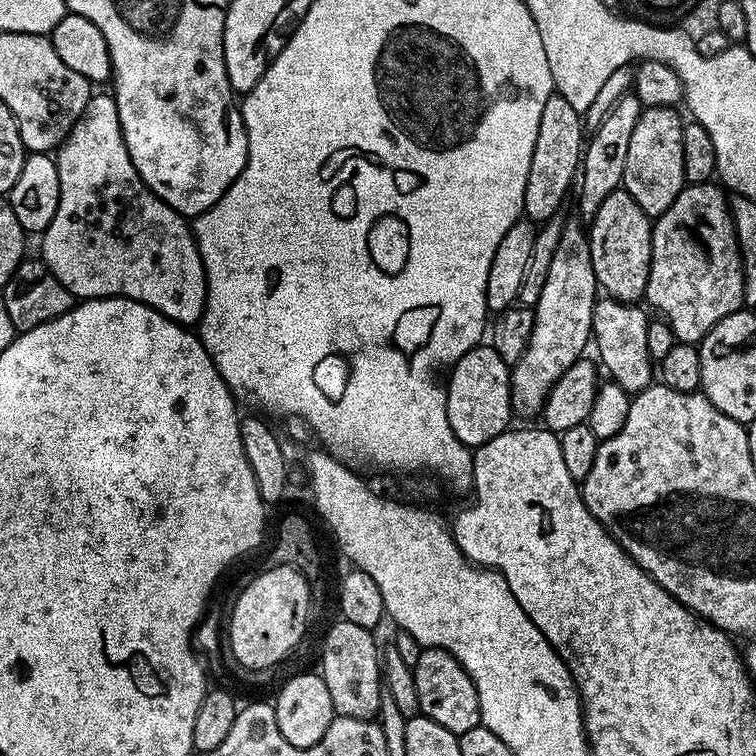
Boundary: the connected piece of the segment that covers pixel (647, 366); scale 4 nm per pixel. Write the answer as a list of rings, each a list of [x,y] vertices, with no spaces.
[[[600,298],[597,299],[596,305],[594,306],[594,310],[592,311],[592,338],[591,343],[594,345],[596,344],[596,352],[600,355],[599,363],[602,365],[604,363],[604,368],[608,371],[607,379],[611,381],[611,383],[617,384],[618,386],[622,386],[622,390],[626,390],[629,394],[635,394],[640,392],[642,389],[648,387],[649,384],[653,383],[654,380],[654,361],[650,356],[649,347],[646,346],[646,334],[647,334],[647,326],[650,321],[650,316],[647,311],[643,307],[640,309],[641,305],[639,303],[634,304],[624,304],[620,300],[613,300],[611,298]]]

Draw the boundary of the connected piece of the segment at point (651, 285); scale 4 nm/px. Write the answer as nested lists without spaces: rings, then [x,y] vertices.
[[[719,183],[688,184],[680,191],[678,198],[670,202],[670,210],[655,217],[652,226],[650,278],[646,282],[643,299],[648,300],[647,307],[653,313],[656,311],[655,315],[668,324],[669,330],[681,344],[699,345],[704,335],[715,324],[722,322],[722,318],[745,307],[744,271],[728,202],[729,197]]]

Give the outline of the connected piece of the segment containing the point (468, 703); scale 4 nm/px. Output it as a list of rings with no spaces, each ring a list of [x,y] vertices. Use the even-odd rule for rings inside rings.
[[[424,648],[412,668],[412,677],[418,690],[420,712],[438,722],[438,726],[446,726],[446,730],[457,734],[481,727],[480,699],[476,693],[476,683],[456,661],[455,656],[441,648]]]

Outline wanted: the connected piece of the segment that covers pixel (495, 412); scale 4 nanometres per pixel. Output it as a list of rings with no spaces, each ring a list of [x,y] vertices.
[[[490,346],[471,348],[451,365],[446,380],[446,418],[450,418],[450,430],[467,448],[481,448],[490,438],[509,431],[514,420],[512,411],[512,377],[510,365],[502,362]]]

